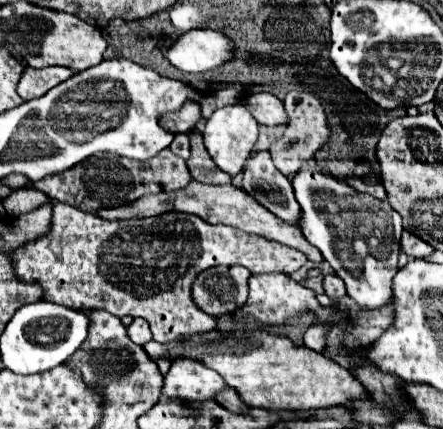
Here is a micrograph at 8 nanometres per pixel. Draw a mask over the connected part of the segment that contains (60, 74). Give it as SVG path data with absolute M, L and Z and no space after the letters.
M26 67L20 81L18 81L18 95L24 101L38 99L72 75L74 75L74 71L66 69L66 67L46 67L46 69Z

